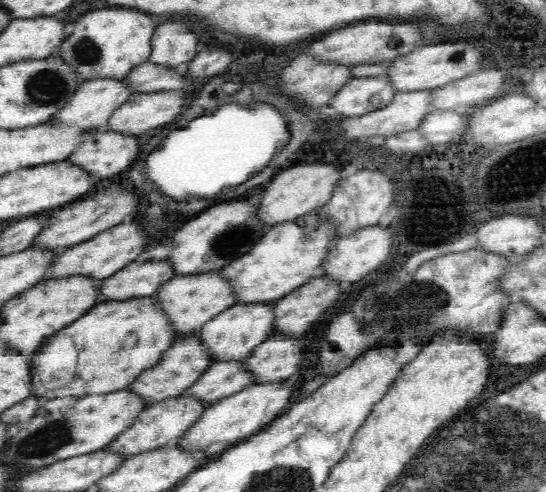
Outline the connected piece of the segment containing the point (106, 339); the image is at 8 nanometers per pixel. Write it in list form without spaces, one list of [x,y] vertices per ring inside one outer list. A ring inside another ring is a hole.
[[[143,297],[143,299],[131,299],[131,301],[109,301],[109,303],[99,303],[83,314],[83,317],[72,321],[69,327],[65,327],[59,335],[53,335],[47,337],[47,341],[39,347],[37,355],[33,357],[31,361],[31,395],[41,399],[53,399],[71,397],[71,395],[55,395],[55,383],[57,379],[61,381],[61,373],[63,377],[69,377],[69,393],[85,393],[85,395],[103,395],[106,393],[113,393],[127,388],[127,385],[131,385],[131,381],[135,381],[135,377],[147,369],[148,366],[155,365],[156,361],[159,361],[159,355],[163,353],[163,350],[167,350],[171,343],[175,339],[172,336],[172,330],[167,328],[167,320],[163,319],[163,312],[153,305],[153,297]],[[51,343],[71,343],[73,349],[77,351],[77,363],[75,365],[69,365],[65,367],[63,363],[55,363],[53,361],[53,349]]]

